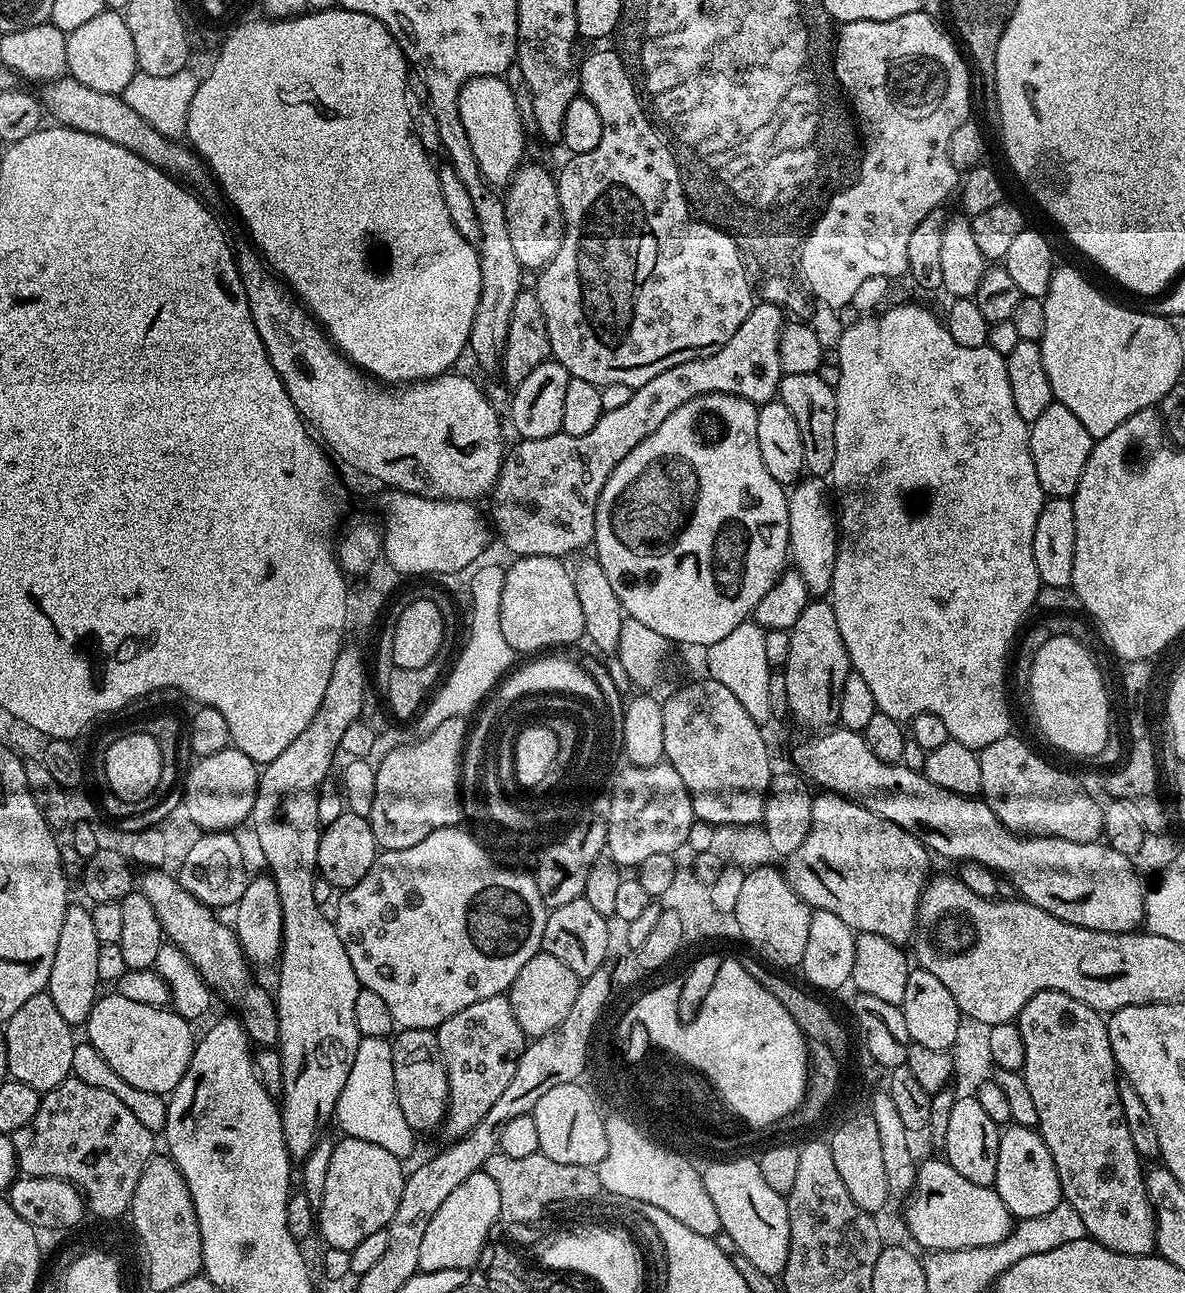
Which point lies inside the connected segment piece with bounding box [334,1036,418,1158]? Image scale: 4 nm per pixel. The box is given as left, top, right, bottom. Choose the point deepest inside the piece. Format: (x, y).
(367, 1108)

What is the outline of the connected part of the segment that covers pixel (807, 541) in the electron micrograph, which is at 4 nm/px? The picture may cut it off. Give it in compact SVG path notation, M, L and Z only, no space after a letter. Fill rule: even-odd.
M804 478L788 492L790 534L788 546L795 571L806 582L809 593L820 598L831 589L838 543L838 520L830 499L830 488L823 479Z

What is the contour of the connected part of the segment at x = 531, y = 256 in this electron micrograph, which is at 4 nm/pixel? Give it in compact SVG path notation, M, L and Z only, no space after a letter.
M521 163L503 193L506 206L506 226L510 226L510 239L518 262L526 270L539 270L562 250L564 215L556 189L557 177L540 164Z

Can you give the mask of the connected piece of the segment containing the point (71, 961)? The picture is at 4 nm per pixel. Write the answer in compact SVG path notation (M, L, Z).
M76 902L69 903L62 918L62 930L58 934L58 950L54 950L54 966L50 970L46 991L50 998L54 998L58 1014L62 1014L62 1018L66 1018L66 1022L73 1026L87 1025L90 1010L97 1002L96 987L101 987L102 984L97 969L100 947L91 911Z

